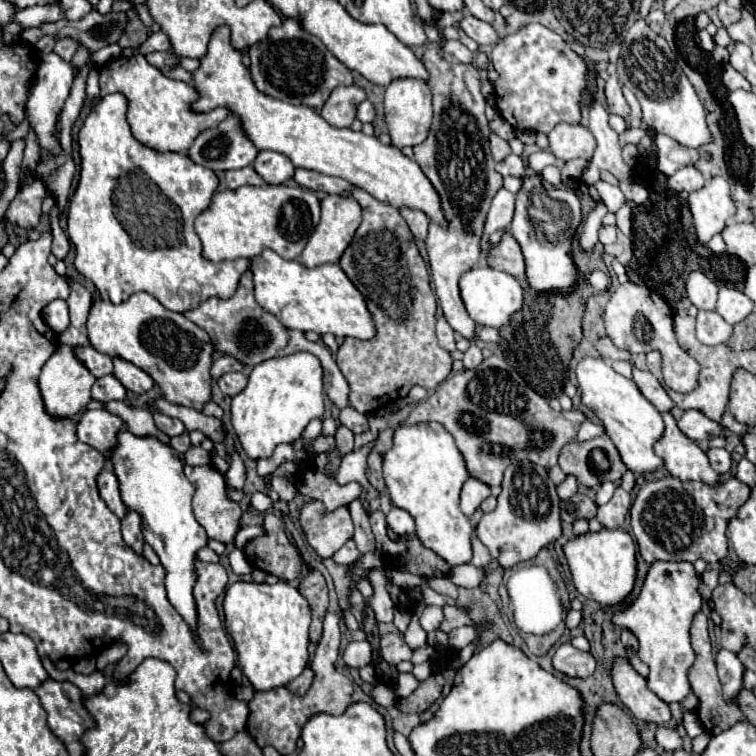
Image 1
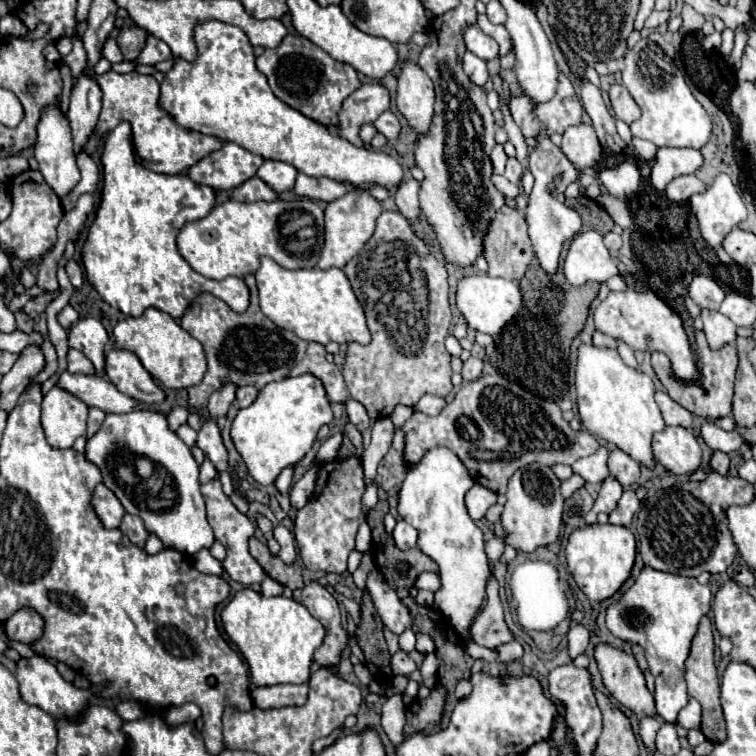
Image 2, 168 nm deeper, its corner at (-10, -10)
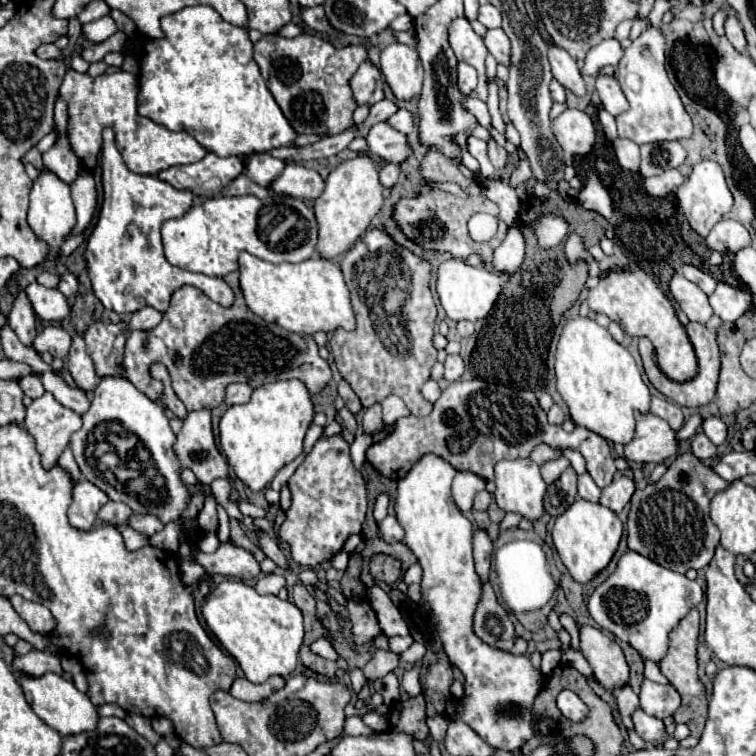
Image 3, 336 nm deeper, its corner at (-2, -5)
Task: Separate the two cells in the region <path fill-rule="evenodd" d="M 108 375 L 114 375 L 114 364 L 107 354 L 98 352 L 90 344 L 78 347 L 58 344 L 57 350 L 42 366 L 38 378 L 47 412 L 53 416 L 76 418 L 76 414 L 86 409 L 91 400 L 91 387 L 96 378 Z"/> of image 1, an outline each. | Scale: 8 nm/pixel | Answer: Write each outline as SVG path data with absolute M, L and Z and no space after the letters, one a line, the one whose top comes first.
M58 344L57 350L42 366L38 384L45 408L53 416L76 418L76 414L86 409L91 400L91 387L96 379L90 374L90 370L86 369L82 360L79 360L75 350L74 346Z
M78 346L75 350L79 360L82 360L86 369L90 370L94 378L103 378L103 376L114 375L114 364L112 358L107 354L102 354L90 346Z

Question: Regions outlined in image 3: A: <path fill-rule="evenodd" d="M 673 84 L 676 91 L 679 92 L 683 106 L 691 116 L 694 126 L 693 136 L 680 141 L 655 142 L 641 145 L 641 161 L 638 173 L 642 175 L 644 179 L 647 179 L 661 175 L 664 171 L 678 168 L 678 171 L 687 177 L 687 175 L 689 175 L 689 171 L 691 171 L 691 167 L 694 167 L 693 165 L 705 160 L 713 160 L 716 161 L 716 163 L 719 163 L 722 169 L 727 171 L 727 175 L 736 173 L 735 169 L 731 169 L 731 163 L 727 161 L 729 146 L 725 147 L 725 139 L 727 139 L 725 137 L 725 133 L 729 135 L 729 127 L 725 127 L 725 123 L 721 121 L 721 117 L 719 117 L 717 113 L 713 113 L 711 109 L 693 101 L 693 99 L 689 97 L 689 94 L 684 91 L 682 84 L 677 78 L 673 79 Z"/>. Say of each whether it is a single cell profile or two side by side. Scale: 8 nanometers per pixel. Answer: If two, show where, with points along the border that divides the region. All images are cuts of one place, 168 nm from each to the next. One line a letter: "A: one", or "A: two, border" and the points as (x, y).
A: two, border (680, 141), (685, 151), (685, 159), (678, 167)

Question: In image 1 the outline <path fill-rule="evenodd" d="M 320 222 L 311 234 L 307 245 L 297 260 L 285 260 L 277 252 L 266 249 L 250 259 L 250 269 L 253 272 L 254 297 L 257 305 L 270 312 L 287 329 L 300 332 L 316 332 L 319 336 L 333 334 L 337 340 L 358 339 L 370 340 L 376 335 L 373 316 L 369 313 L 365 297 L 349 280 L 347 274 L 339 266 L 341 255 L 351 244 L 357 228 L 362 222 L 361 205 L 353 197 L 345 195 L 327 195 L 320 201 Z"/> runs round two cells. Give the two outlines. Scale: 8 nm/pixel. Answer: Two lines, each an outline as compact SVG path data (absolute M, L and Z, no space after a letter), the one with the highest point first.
M327 195L320 201L320 206L320 222L313 230L300 258L297 259L300 264L307 268L338 263L362 222L361 205L353 197Z
M266 249L250 259L250 269L253 272L254 297L257 305L273 314L285 328L300 330L303 333L312 331L319 336L333 334L339 341L348 338L367 341L376 335L373 316L367 309L365 297L349 280L339 263L307 268L298 260L285 260L277 252Z

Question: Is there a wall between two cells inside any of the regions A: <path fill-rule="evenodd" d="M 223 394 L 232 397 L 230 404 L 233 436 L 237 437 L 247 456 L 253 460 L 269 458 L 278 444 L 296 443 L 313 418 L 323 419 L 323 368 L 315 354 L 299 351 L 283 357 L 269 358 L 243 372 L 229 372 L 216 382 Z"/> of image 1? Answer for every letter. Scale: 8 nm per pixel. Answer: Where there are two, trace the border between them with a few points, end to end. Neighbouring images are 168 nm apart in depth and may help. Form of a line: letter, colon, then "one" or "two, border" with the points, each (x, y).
A: two, border (249, 370), (246, 384), (232, 397)

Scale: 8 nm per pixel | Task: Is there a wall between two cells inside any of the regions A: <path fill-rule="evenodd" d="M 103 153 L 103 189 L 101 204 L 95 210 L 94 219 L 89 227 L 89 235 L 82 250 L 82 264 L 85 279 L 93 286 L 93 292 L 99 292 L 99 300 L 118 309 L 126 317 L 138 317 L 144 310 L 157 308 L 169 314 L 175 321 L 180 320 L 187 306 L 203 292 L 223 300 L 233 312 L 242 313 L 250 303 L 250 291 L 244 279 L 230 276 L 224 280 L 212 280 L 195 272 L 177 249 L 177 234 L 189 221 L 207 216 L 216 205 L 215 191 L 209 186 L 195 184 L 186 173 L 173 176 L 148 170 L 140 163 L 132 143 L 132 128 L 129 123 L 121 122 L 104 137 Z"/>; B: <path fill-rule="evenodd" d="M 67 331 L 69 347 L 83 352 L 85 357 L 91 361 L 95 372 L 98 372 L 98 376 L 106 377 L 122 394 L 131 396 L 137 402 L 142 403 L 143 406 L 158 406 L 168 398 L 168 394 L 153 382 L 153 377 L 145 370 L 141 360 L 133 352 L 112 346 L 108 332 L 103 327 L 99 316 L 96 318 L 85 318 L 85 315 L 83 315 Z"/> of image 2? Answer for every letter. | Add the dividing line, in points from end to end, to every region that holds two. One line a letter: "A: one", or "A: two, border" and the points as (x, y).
A: one
B: two, border (111, 345), (104, 355), (104, 376)

